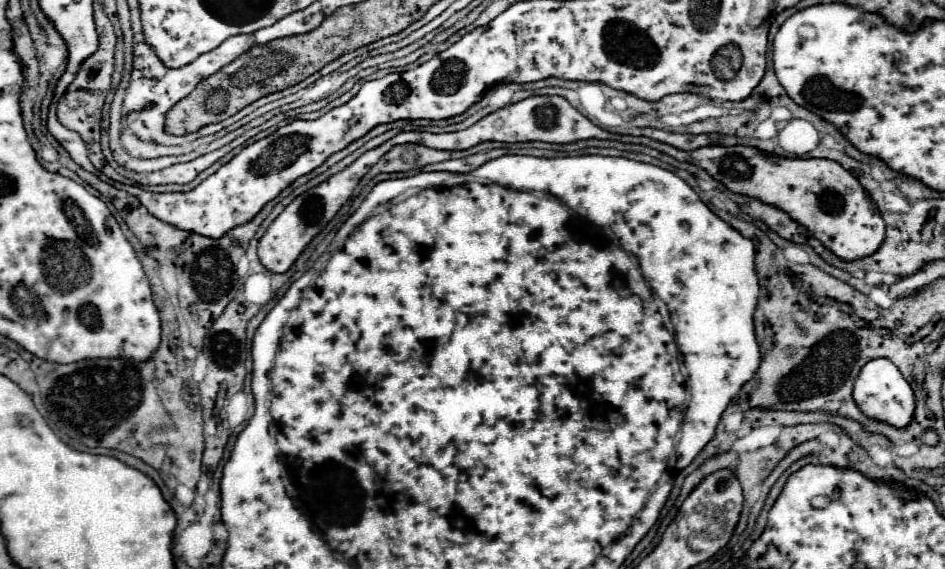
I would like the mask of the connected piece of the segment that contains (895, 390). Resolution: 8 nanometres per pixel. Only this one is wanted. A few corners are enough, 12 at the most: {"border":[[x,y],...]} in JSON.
{"border":[[874,358],[854,382],[866,416],[904,428],[914,392],[888,358]]}

